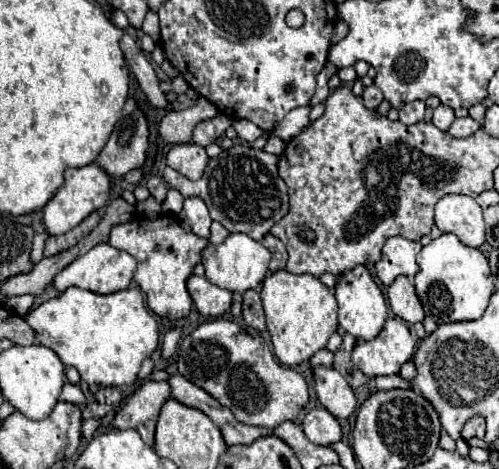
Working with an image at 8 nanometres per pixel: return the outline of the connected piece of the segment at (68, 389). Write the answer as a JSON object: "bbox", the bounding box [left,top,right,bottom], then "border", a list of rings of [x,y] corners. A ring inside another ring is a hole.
{"bbox":[59,383,85,405],"border":[[[71,383],[63,385],[63,391],[61,391],[59,399],[67,401],[67,403],[73,403],[73,405],[83,405],[85,403],[85,397],[83,397],[79,385],[71,385]]]}

